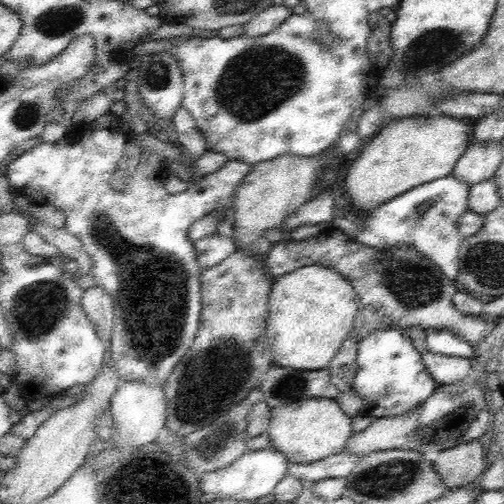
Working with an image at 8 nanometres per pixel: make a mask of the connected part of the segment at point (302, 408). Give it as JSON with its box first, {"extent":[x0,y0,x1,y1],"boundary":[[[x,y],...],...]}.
{"extent":[266,397,353,464],"boundary":[[[309,397],[291,400],[290,403],[272,409],[270,415],[272,418],[270,418],[266,434],[270,438],[272,449],[286,455],[291,464],[309,464],[320,461],[326,456],[338,454],[344,451],[346,440],[353,434],[351,418],[344,414],[335,399]]]}

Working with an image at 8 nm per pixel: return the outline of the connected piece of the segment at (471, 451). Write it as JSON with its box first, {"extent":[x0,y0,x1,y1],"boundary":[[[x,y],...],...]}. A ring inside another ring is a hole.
{"extent":[433,439,488,490],"boundary":[[[476,439],[439,451],[433,466],[446,490],[452,490],[473,486],[472,482],[488,468],[486,461],[484,446]]]}

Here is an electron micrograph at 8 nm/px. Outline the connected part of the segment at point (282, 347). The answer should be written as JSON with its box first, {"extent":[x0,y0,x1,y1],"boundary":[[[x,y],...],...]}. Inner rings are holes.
{"extent":[266,263,359,370],"boundary":[[[318,263],[274,280],[269,294],[266,337],[276,365],[295,370],[327,368],[352,334],[359,296],[347,278]]]}

